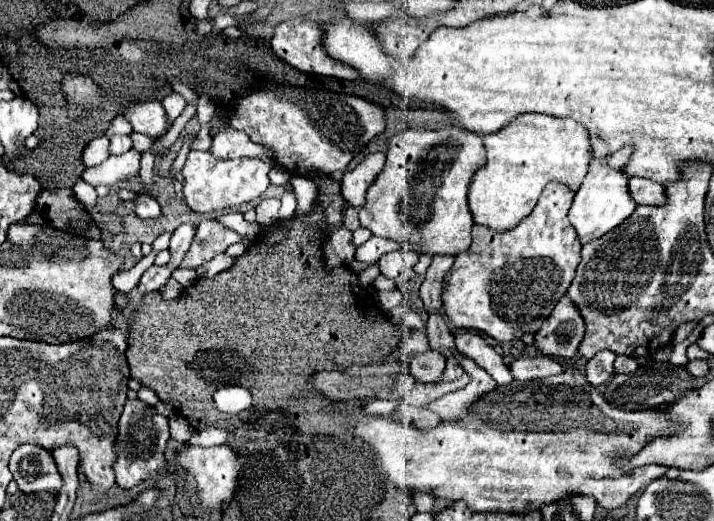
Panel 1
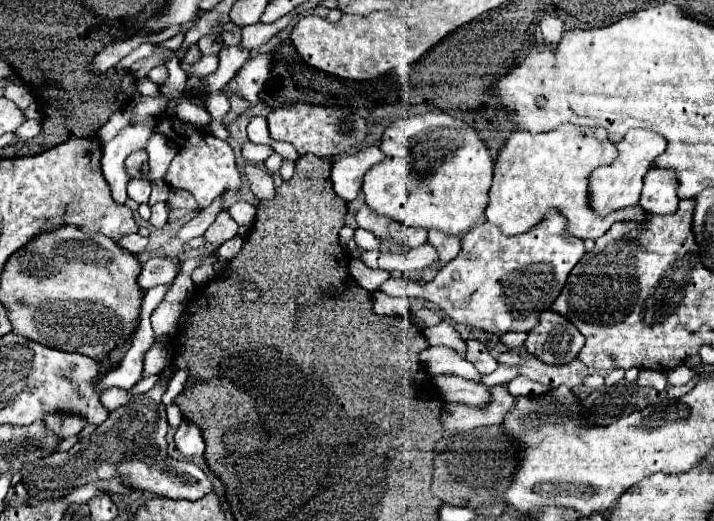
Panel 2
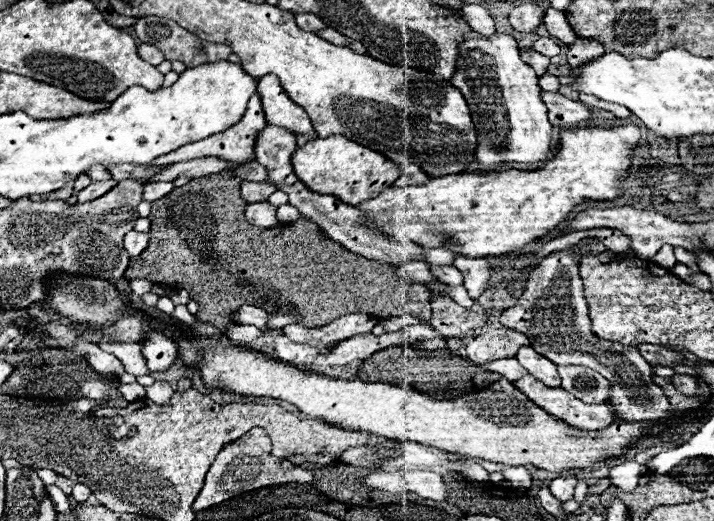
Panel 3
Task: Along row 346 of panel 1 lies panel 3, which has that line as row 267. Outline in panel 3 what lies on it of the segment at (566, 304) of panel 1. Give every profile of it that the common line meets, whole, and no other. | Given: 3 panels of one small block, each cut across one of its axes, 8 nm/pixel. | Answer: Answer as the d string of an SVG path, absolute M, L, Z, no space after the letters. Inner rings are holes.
M572 246L560 252L546 256L532 272L526 284L524 294L518 298L518 304L504 310L500 324L504 328L514 328L530 336L530 346L552 360L554 364L582 364L594 368L612 382L610 402L622 420L646 422L646 420L664 420L670 408L660 386L654 384L650 376L648 362L640 356L638 348L622 346L606 340L598 340L590 330L588 306L582 292L582 280L578 274L580 248ZM644 364L644 366L634 366Z

